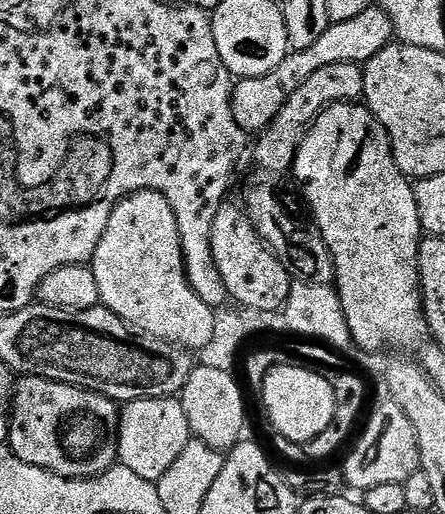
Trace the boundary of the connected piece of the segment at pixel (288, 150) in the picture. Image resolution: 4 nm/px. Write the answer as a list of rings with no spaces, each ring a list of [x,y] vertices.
[[[362,64],[327,65],[325,68],[311,73],[311,77],[307,77],[307,81],[303,81],[303,85],[299,85],[299,89],[295,89],[295,93],[291,93],[291,97],[287,97],[283,109],[279,109],[279,113],[273,118],[271,125],[260,132],[258,139],[261,140],[257,143],[258,165],[265,171],[288,172],[297,159],[297,150],[301,147],[306,131],[317,120],[317,114],[332,103],[360,100],[364,93],[365,73]]]

